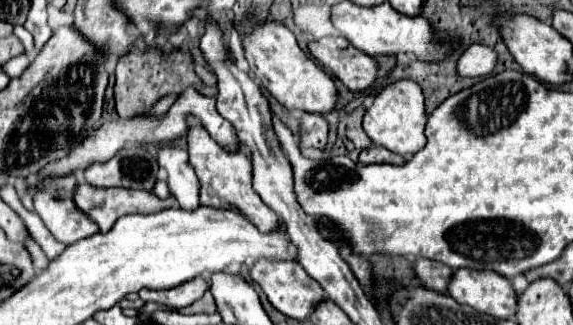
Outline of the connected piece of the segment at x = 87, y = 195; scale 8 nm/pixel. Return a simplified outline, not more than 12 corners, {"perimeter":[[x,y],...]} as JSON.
{"perimeter":[[75,187],[75,205],[107,233],[129,213],[173,207],[147,191]]}

